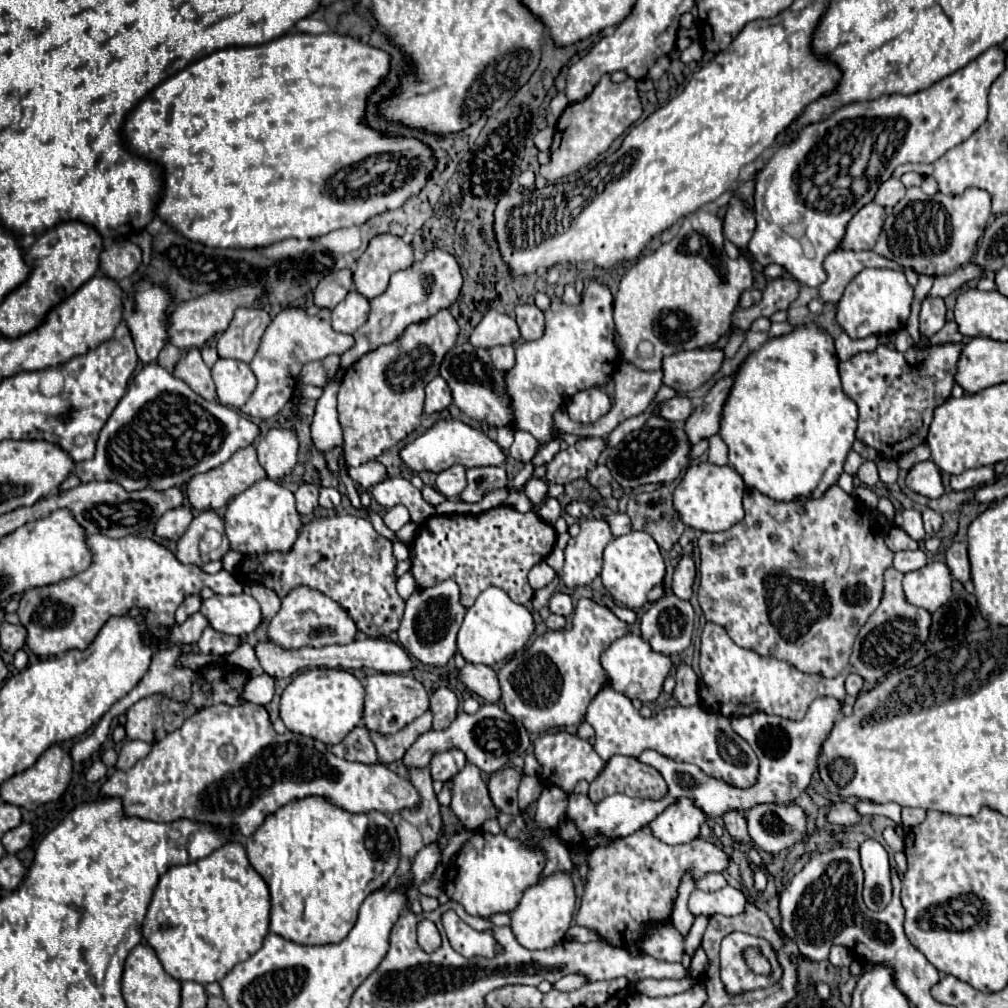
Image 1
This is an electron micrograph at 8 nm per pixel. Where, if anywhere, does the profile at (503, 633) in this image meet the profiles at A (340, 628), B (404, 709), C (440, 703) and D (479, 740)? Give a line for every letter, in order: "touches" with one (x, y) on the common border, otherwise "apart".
A: apart
B: apart
C: apart
D: apart

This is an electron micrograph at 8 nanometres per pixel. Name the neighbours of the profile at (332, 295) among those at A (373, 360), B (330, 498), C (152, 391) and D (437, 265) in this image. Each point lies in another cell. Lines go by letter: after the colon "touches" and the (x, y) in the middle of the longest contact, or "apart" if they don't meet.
A: apart
B: apart
C: apart
D: apart

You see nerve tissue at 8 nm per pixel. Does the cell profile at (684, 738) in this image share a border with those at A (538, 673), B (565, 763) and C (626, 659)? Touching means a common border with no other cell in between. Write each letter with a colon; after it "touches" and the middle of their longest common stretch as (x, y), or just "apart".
A: touches (591, 701)
B: touches (598, 753)
C: touches (619, 692)

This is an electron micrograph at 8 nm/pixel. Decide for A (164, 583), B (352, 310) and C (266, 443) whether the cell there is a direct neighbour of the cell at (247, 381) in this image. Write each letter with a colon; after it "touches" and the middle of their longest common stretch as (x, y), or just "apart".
A: apart
B: apart
C: apart

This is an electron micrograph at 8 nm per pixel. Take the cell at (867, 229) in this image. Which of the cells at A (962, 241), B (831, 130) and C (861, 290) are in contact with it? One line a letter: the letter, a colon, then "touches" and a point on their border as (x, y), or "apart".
A: touches (880, 233)
B: touches (849, 221)
C: apart

